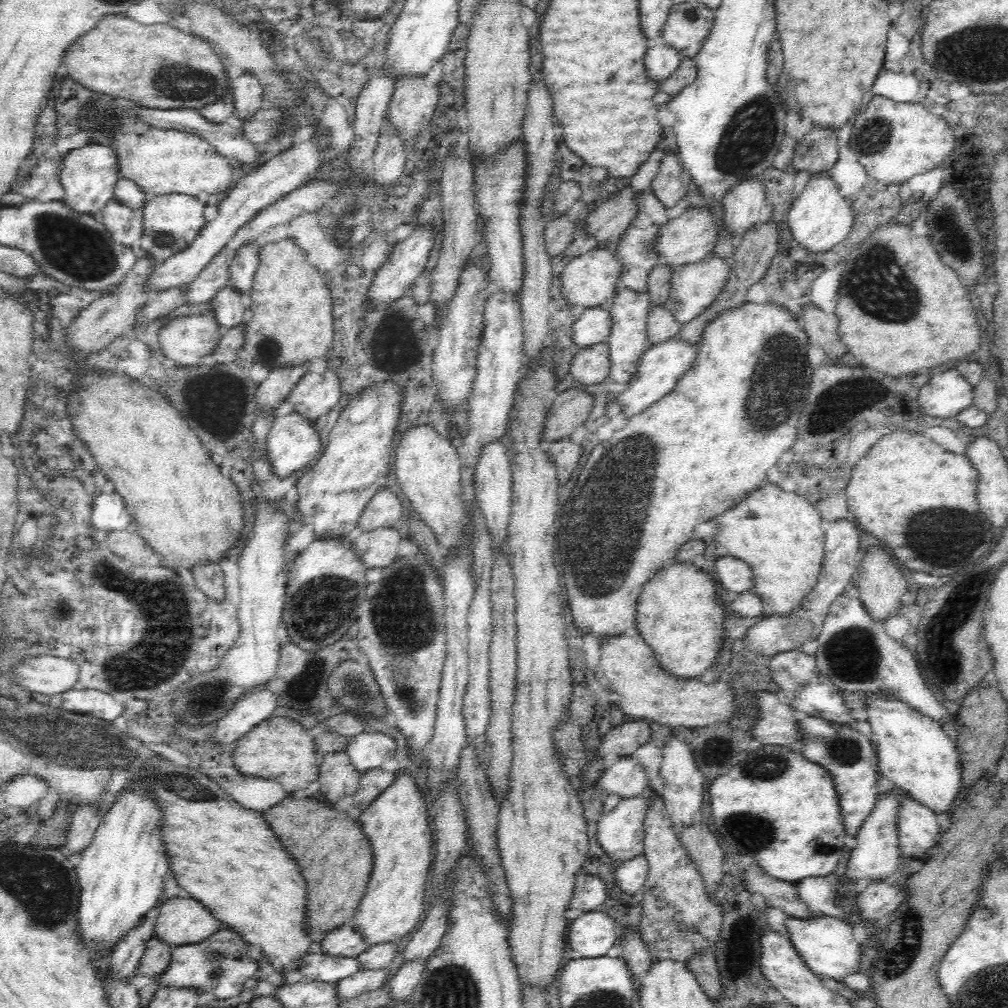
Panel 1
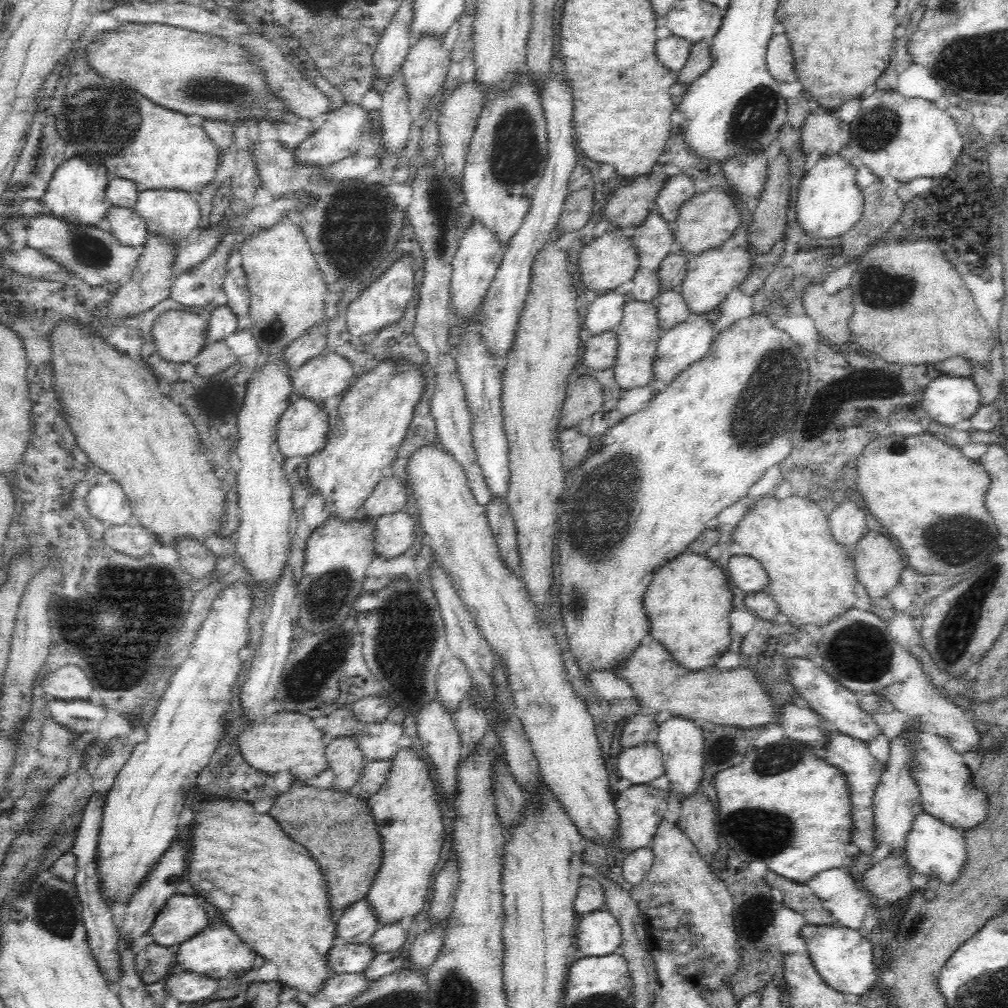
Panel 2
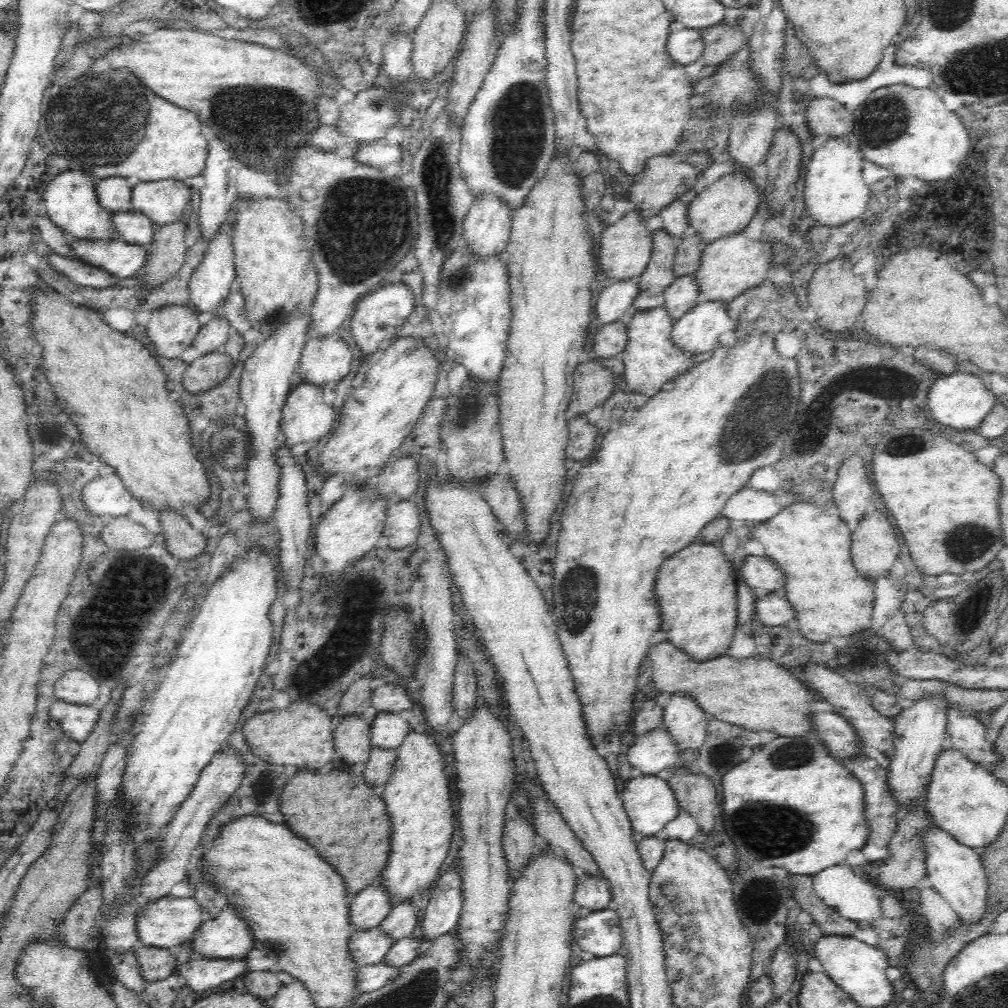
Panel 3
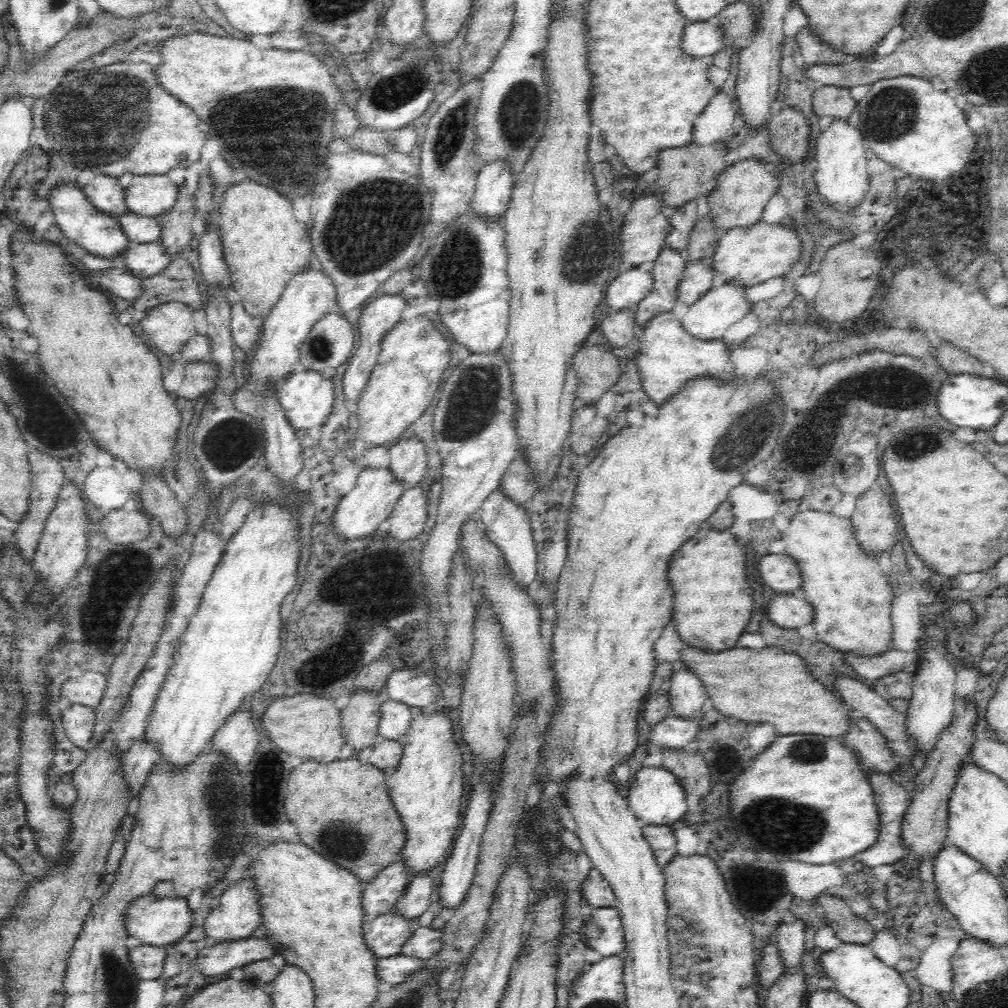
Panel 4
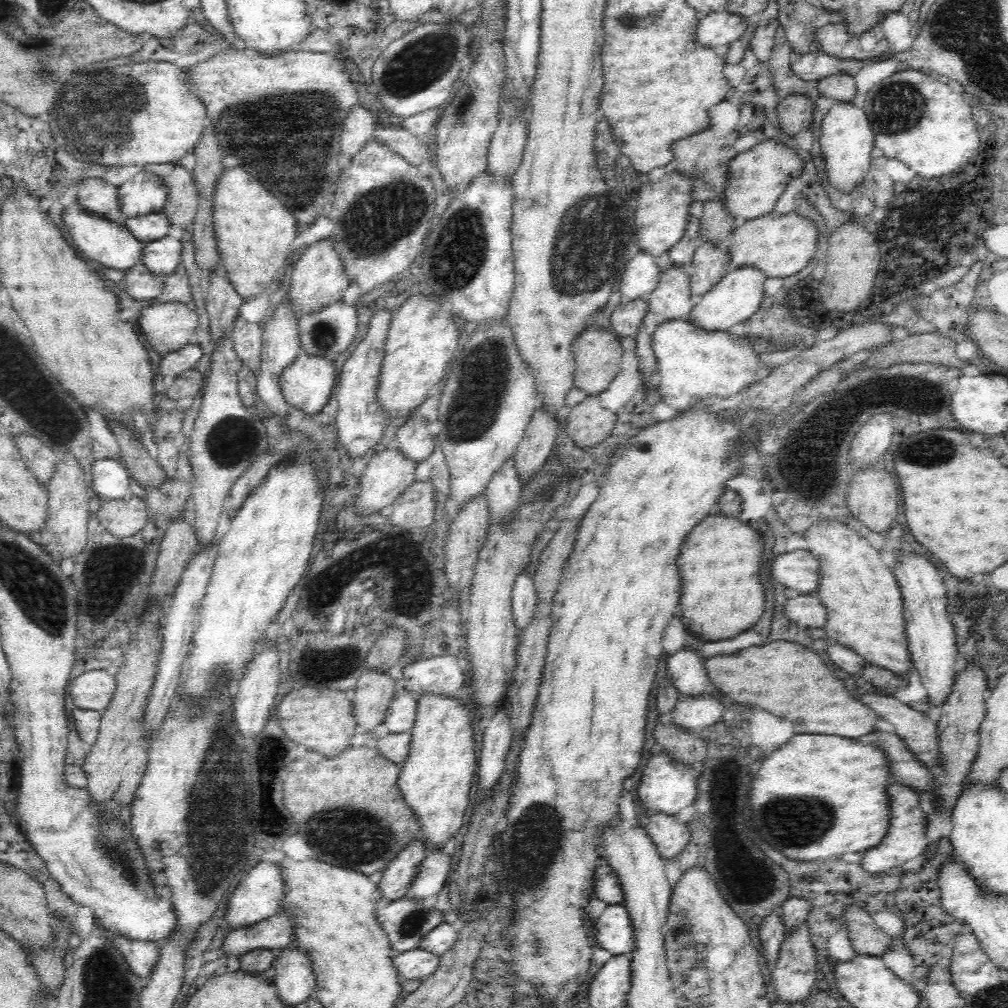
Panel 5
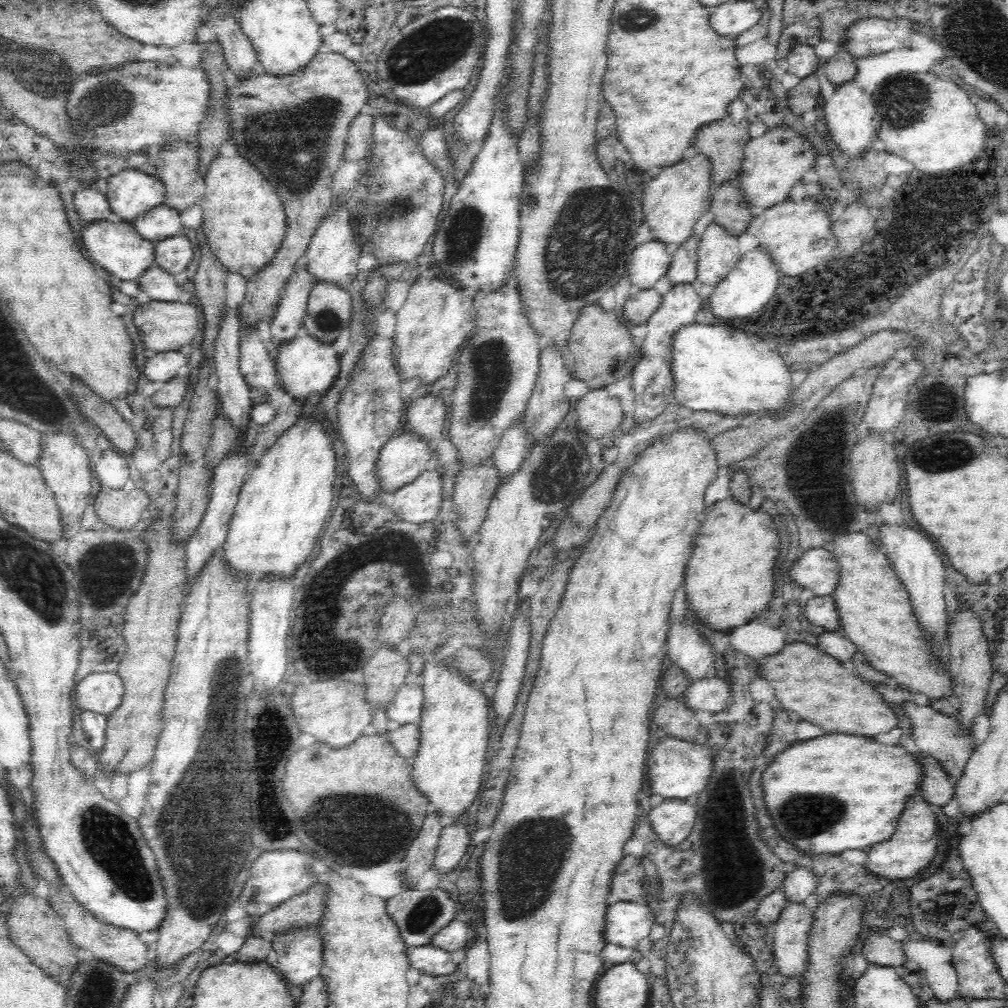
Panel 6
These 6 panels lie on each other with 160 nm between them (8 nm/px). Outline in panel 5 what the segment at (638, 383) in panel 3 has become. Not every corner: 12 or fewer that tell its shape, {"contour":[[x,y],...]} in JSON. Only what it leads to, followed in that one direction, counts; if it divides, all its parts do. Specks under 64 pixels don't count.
{"contour":[[726,332],[652,334],[660,402],[678,411],[769,376]]}

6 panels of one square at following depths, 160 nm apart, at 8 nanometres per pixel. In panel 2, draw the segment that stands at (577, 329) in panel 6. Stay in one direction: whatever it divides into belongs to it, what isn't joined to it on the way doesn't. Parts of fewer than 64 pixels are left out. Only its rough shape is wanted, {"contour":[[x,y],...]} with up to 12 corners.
{"contour":[[590,374],[568,383],[558,431],[598,412],[601,385]]}

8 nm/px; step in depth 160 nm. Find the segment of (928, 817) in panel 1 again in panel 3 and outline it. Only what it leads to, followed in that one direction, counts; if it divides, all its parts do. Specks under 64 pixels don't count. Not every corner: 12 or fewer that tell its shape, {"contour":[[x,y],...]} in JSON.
{"contour":[[932,824],[926,878],[960,920],[987,908],[980,848]]}

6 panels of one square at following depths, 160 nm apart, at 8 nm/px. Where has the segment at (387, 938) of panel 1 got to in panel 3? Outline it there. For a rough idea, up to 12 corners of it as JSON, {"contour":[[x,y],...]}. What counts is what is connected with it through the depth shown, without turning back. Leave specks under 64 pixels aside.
{"contour":[[409,731],[378,790],[391,910],[430,888],[454,832],[434,735]]}

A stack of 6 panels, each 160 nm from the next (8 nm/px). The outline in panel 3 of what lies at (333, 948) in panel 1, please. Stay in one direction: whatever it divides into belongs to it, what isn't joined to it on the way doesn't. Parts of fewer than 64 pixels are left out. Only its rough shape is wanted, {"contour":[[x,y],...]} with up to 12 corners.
{"contour":[[377,879],[349,904],[350,928],[376,928],[391,912]]}

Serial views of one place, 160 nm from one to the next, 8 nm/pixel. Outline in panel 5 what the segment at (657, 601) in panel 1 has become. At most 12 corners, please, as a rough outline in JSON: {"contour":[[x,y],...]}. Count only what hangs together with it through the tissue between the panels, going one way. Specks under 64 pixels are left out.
{"contour":[[727,489],[676,562],[678,618],[701,642],[764,612],[760,535]]}

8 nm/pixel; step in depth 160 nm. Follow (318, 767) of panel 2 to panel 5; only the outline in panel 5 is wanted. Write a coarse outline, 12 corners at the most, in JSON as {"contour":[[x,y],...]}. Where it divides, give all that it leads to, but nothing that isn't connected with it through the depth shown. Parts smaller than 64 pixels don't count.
{"contour":[[300,688],[276,702],[294,744],[334,758],[358,731],[338,690]]}

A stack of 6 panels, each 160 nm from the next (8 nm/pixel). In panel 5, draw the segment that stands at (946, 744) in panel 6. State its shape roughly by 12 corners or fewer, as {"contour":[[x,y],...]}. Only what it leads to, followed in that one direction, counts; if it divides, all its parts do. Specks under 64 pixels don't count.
{"contour":[[889,693],[857,697],[916,760],[938,764],[936,724]]}

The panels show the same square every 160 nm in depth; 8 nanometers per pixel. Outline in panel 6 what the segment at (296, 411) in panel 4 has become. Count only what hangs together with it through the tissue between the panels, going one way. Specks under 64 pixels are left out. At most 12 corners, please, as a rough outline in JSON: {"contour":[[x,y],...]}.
{"contour":[[302,330],[276,375],[296,402],[324,397],[339,374],[331,344]]}

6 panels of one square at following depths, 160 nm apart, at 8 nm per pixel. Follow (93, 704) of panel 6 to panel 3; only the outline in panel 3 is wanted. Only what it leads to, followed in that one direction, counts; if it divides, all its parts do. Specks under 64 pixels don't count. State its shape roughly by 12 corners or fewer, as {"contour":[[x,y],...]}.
{"contour":[[78,669],[54,682],[55,700],[91,705],[99,684]]}

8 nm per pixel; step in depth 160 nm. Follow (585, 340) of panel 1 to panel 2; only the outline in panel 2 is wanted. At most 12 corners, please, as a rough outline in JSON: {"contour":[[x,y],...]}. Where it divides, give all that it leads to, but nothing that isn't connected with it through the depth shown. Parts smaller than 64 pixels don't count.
{"contour":[[615,291],[597,296],[582,327],[590,336],[615,332],[626,298]]}

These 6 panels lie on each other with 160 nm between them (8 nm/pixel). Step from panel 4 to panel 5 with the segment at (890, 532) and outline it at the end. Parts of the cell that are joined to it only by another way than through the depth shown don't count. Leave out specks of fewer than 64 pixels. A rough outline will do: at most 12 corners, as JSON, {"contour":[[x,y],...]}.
{"contour":[[886,470],[856,471],[847,508],[866,530],[884,536],[901,496]]}

